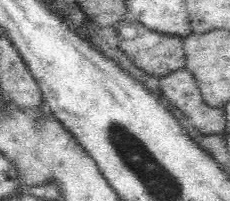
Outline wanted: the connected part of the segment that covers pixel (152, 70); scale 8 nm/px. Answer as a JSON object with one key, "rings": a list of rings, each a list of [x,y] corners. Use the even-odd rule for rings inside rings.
{"rings":[[[130,18],[128,21],[119,21],[114,27],[119,49],[132,59],[136,67],[146,71],[148,75],[165,76],[185,67],[186,54],[182,37],[156,33],[154,30],[144,27],[139,21]]]}

